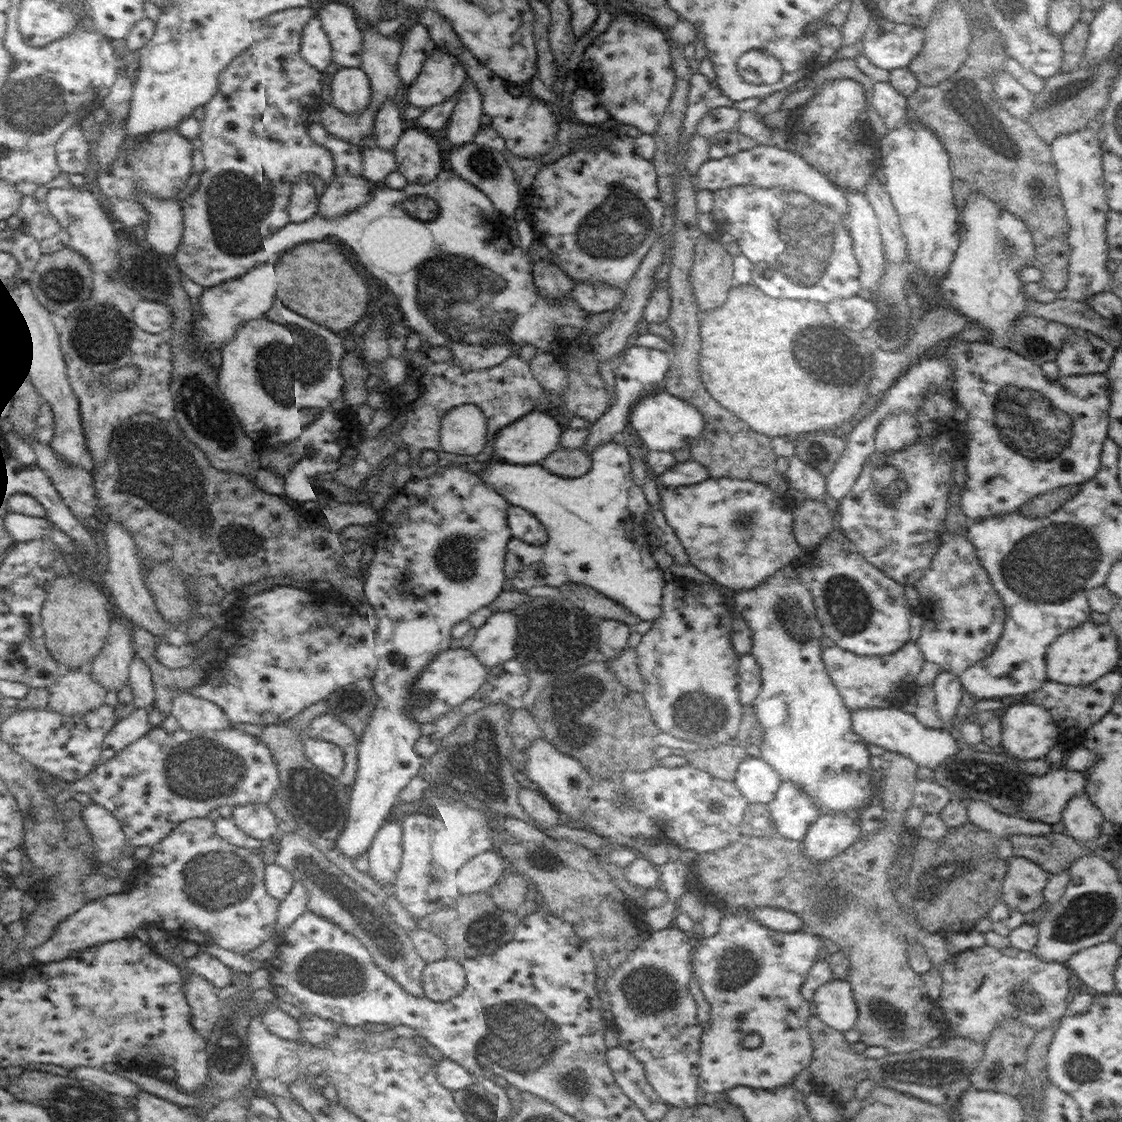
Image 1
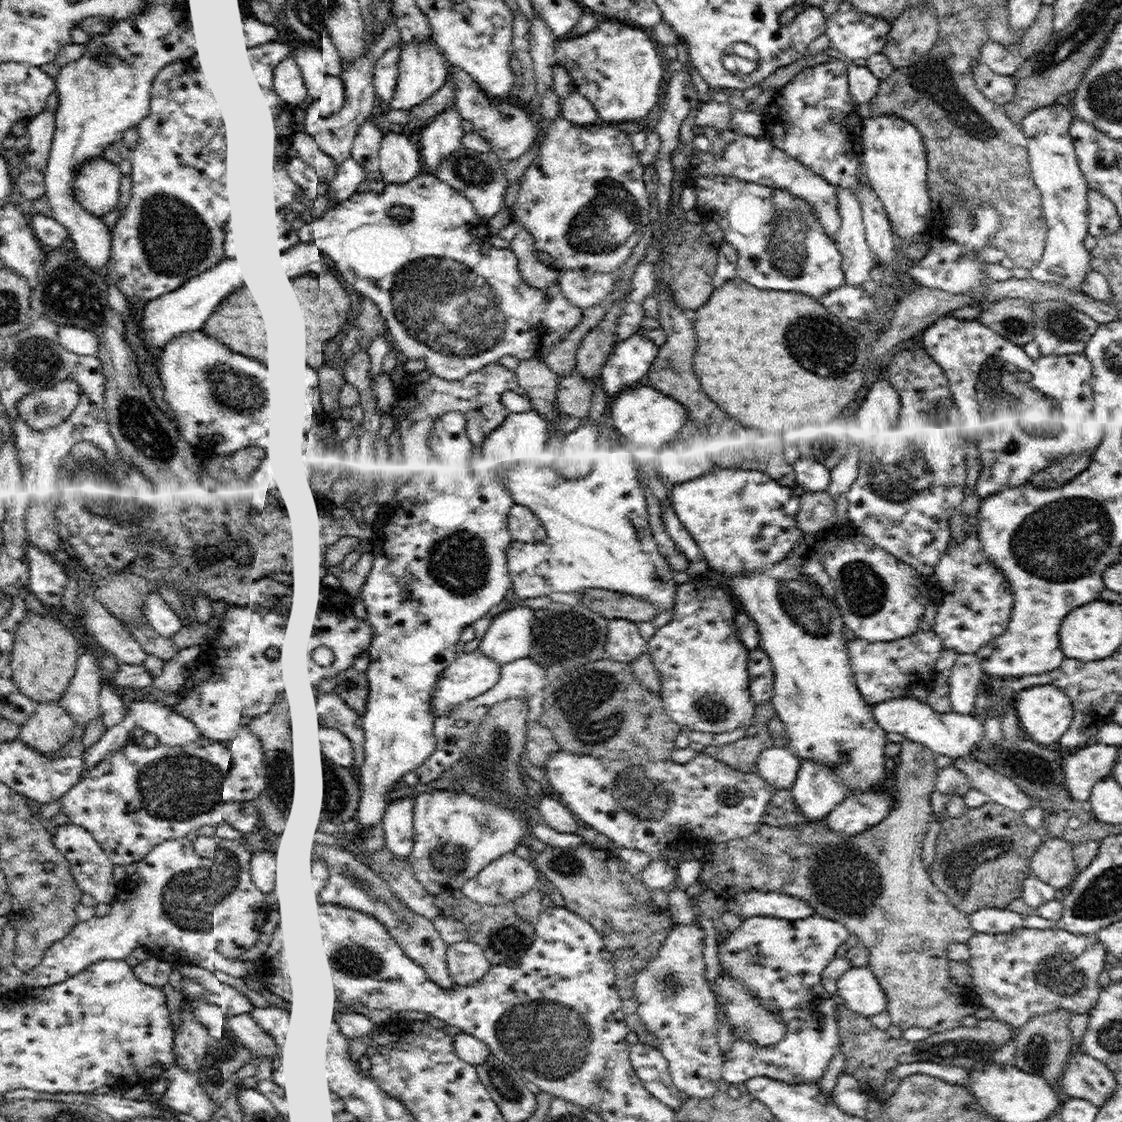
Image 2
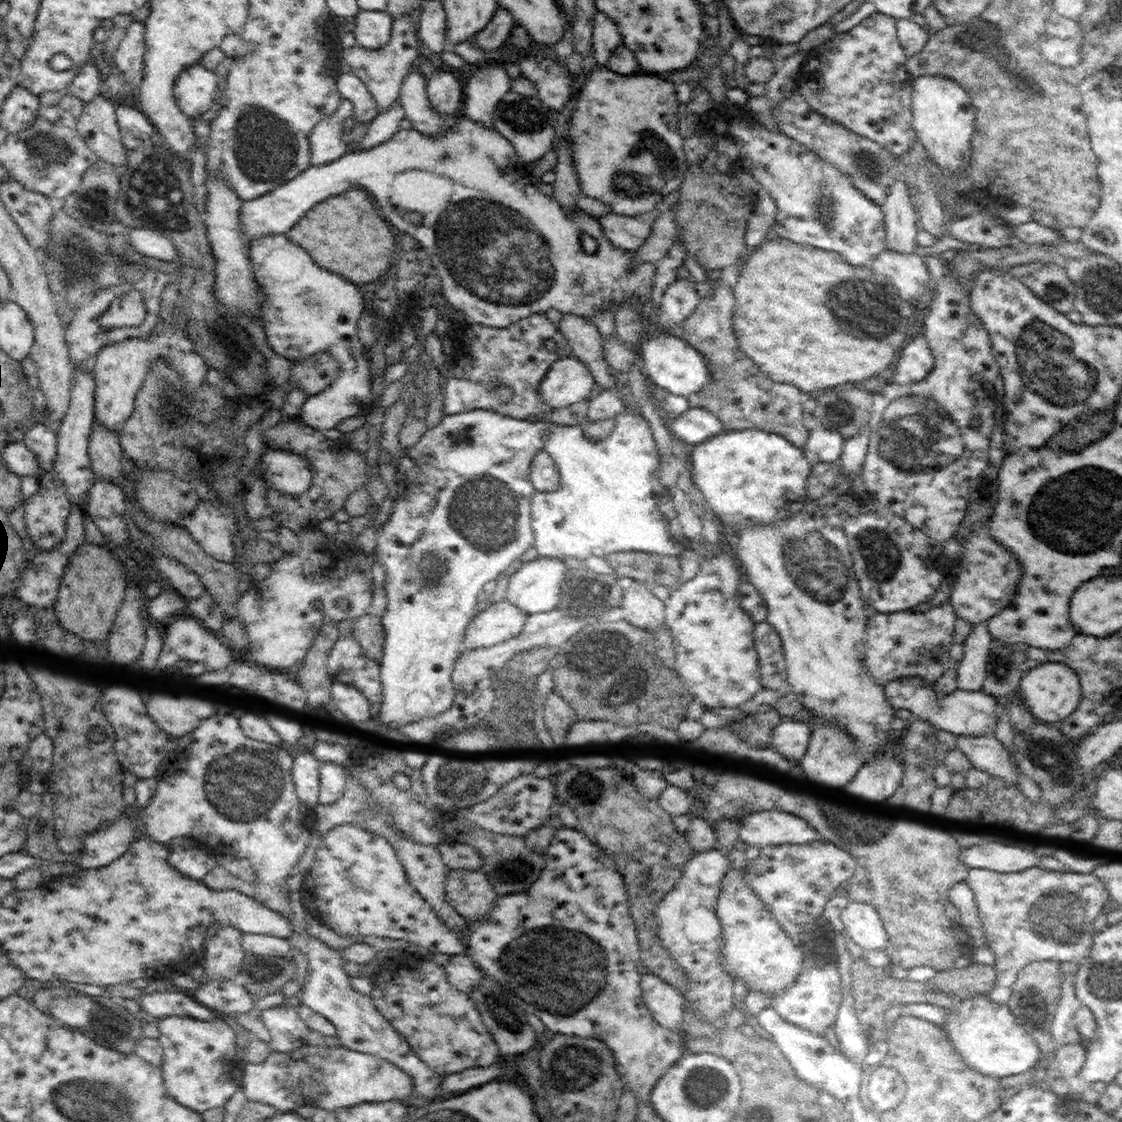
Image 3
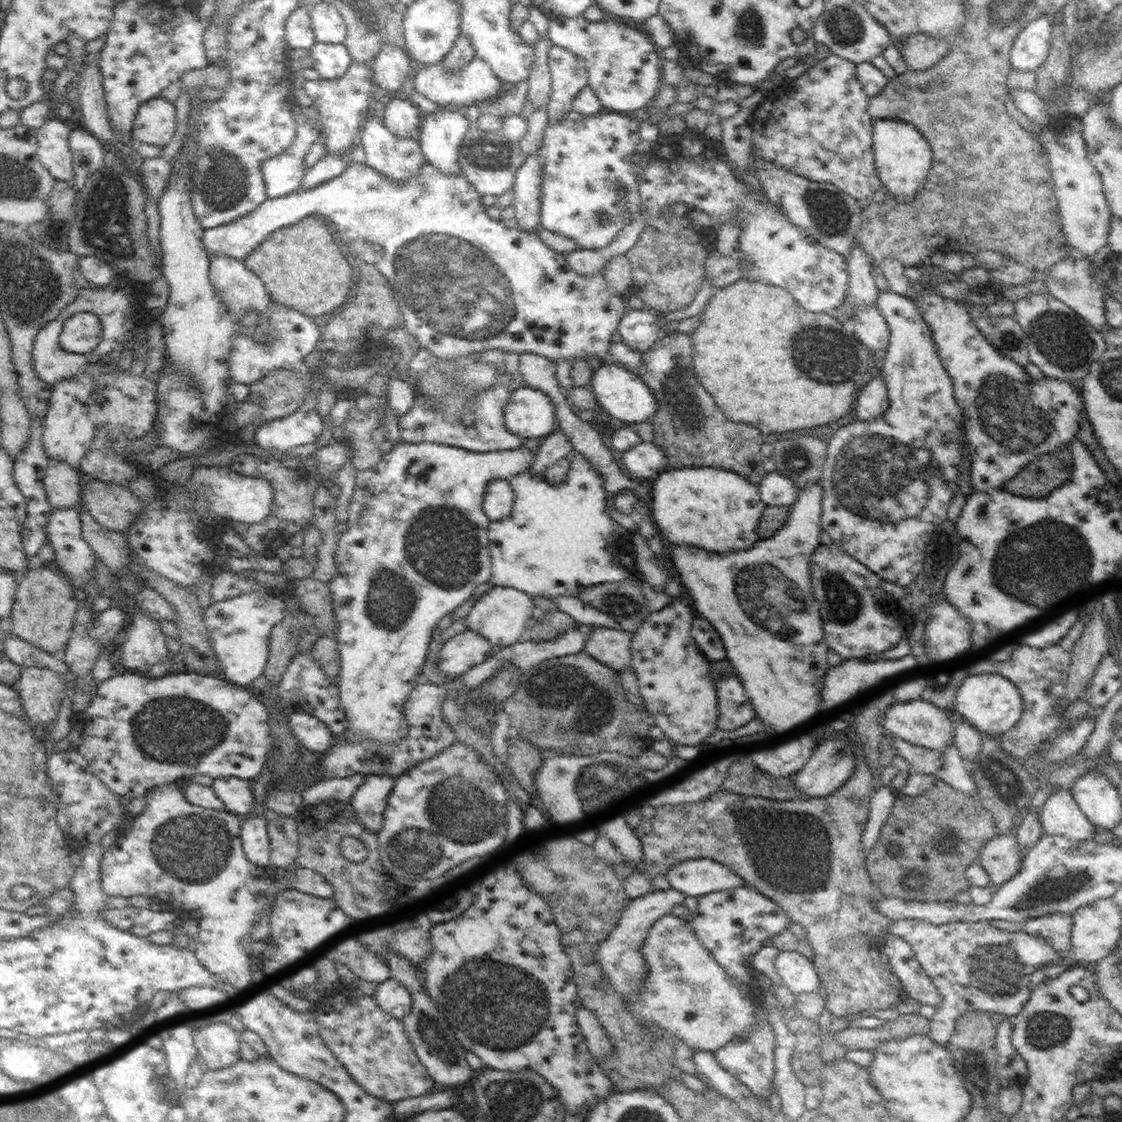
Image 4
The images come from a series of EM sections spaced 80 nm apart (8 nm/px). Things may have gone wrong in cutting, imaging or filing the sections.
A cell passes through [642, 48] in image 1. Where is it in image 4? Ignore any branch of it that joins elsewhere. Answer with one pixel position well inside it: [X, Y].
[623, 65]

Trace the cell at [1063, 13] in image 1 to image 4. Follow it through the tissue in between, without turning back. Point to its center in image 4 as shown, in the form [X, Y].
[1031, 48]

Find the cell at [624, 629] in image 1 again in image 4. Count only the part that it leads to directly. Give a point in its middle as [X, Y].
[612, 647]

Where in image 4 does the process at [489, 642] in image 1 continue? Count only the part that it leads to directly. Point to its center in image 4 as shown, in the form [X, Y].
[502, 615]

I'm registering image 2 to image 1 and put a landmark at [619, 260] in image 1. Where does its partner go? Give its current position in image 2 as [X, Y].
[607, 258]

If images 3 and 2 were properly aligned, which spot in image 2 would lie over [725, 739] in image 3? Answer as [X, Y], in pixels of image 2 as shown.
[714, 762]

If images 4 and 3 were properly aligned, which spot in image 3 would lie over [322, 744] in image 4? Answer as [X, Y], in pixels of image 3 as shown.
[364, 715]

